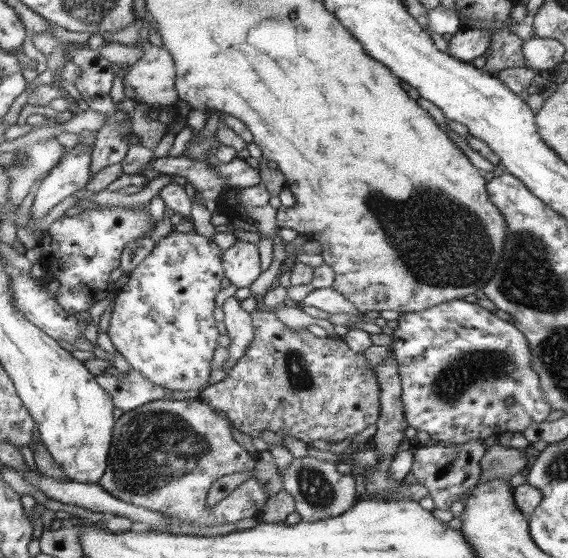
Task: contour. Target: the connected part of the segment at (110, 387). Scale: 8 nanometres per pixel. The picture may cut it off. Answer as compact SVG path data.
M133 368L123 375L123 379L119 380L111 374L99 374L97 383L108 391L116 402L116 406L124 412L141 407L148 401L168 399L165 394L171 392L166 387L153 385L142 373Z

